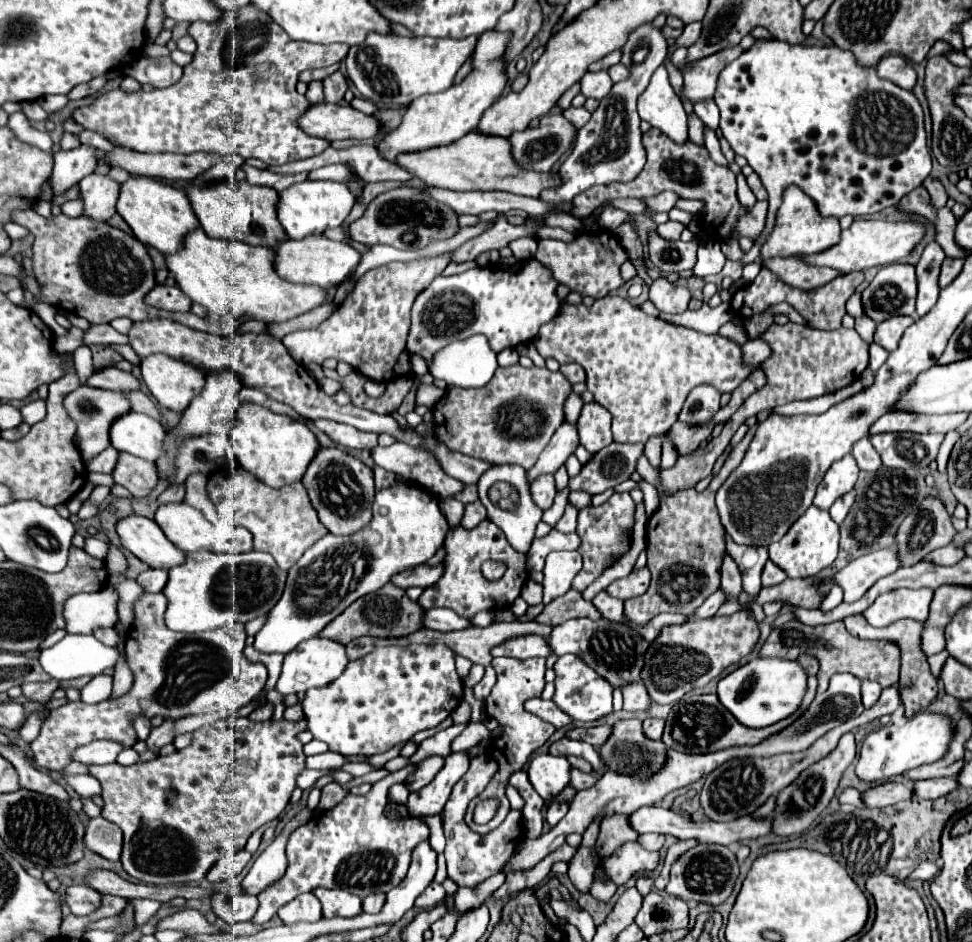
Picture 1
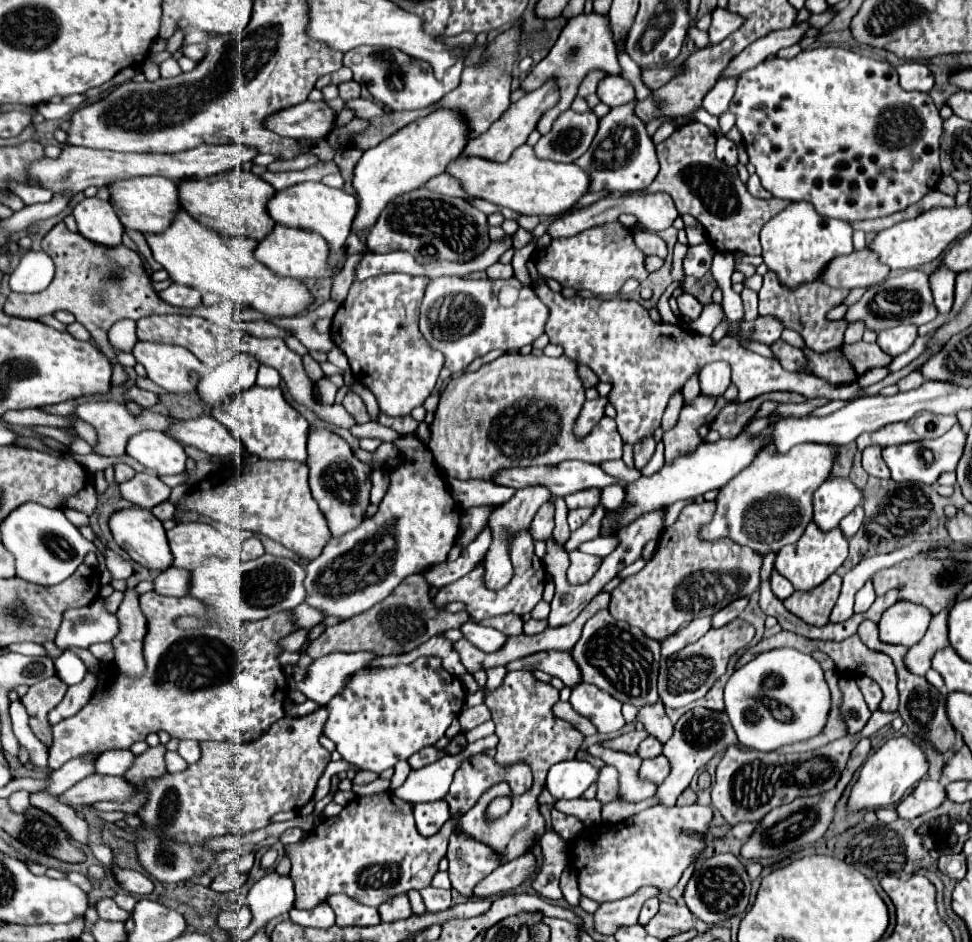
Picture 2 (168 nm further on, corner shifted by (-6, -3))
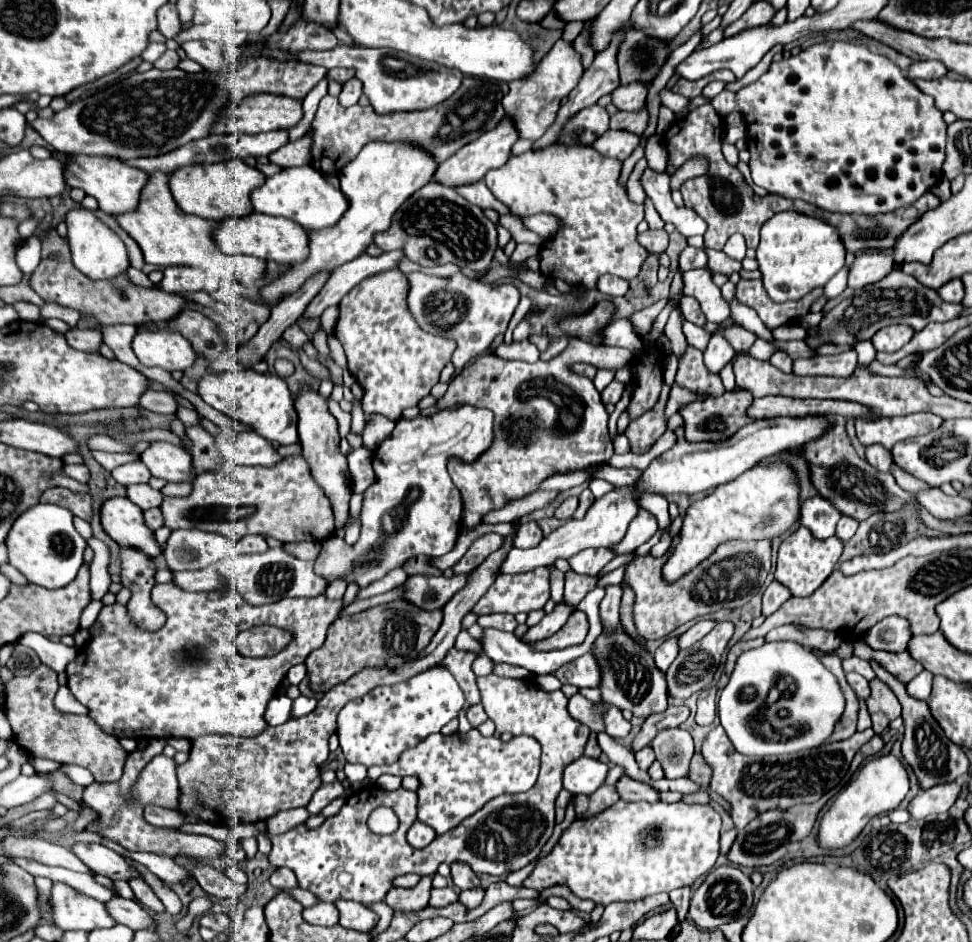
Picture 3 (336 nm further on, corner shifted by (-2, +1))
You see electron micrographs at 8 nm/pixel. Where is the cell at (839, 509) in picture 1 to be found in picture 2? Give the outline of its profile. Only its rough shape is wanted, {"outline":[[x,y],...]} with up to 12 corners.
{"outline":[[863,505],[841,519],[839,529],[847,539],[859,531],[865,519]]}

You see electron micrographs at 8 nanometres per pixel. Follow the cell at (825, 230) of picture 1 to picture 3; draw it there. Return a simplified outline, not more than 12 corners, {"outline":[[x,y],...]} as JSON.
{"outline":[[783,211],[761,227],[769,297],[801,299],[845,265],[835,227]]}

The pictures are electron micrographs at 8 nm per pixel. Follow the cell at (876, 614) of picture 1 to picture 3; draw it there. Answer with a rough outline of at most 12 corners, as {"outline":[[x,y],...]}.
{"outline":[[889,615],[865,633],[871,649],[905,651],[911,623]]}

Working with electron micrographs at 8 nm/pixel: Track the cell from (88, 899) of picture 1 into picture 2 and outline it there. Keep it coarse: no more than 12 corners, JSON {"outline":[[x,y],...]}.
{"outline":[[113,899],[97,901],[97,913],[105,921],[131,919]]}

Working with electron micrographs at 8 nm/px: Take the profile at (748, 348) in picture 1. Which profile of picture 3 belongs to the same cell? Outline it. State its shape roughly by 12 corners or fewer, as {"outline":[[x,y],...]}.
{"outline":[[857,353],[793,359],[795,375],[847,377]]}

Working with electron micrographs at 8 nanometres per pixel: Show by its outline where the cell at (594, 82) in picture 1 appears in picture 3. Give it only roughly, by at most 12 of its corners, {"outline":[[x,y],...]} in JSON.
{"outline":[[643,83],[619,85],[613,105],[623,111],[643,107],[647,87]]}

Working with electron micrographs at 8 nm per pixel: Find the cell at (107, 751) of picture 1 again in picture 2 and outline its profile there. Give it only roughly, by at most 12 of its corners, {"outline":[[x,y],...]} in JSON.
{"outline":[[75,757],[49,773],[43,791],[57,797],[95,771],[95,761]]}

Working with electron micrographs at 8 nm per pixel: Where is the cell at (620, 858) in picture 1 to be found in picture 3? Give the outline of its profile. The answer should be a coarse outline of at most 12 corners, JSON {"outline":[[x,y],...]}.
{"outline":[[617,801],[523,881],[609,905],[693,885],[711,805]]}

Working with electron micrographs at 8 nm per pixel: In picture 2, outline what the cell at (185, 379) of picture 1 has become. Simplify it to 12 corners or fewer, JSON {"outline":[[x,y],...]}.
{"outline":[[137,341],[133,355],[169,393],[195,391],[207,371],[179,345]]}

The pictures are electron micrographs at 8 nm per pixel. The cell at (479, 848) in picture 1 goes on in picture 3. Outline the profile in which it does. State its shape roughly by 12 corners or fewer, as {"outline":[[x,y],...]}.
{"outline":[[451,863],[451,879],[459,889],[479,885],[467,863]]}

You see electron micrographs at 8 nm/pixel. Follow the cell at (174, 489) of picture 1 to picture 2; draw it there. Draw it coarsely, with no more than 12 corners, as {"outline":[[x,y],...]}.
{"outline":[[169,501],[153,507],[153,515],[161,521],[173,519],[175,507]]}

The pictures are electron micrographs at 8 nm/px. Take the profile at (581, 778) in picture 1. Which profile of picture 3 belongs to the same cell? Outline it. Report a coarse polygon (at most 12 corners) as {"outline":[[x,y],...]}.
{"outline":[[633,779],[615,785],[623,801],[657,803],[659,793]]}

